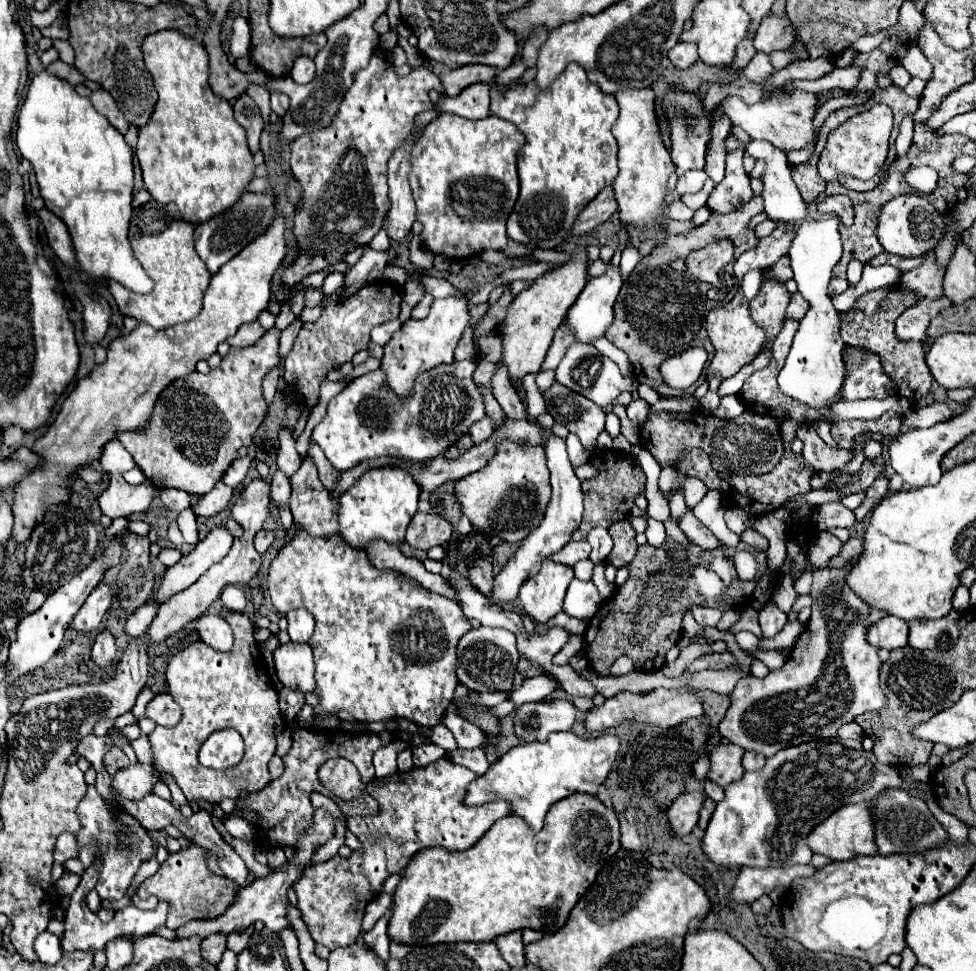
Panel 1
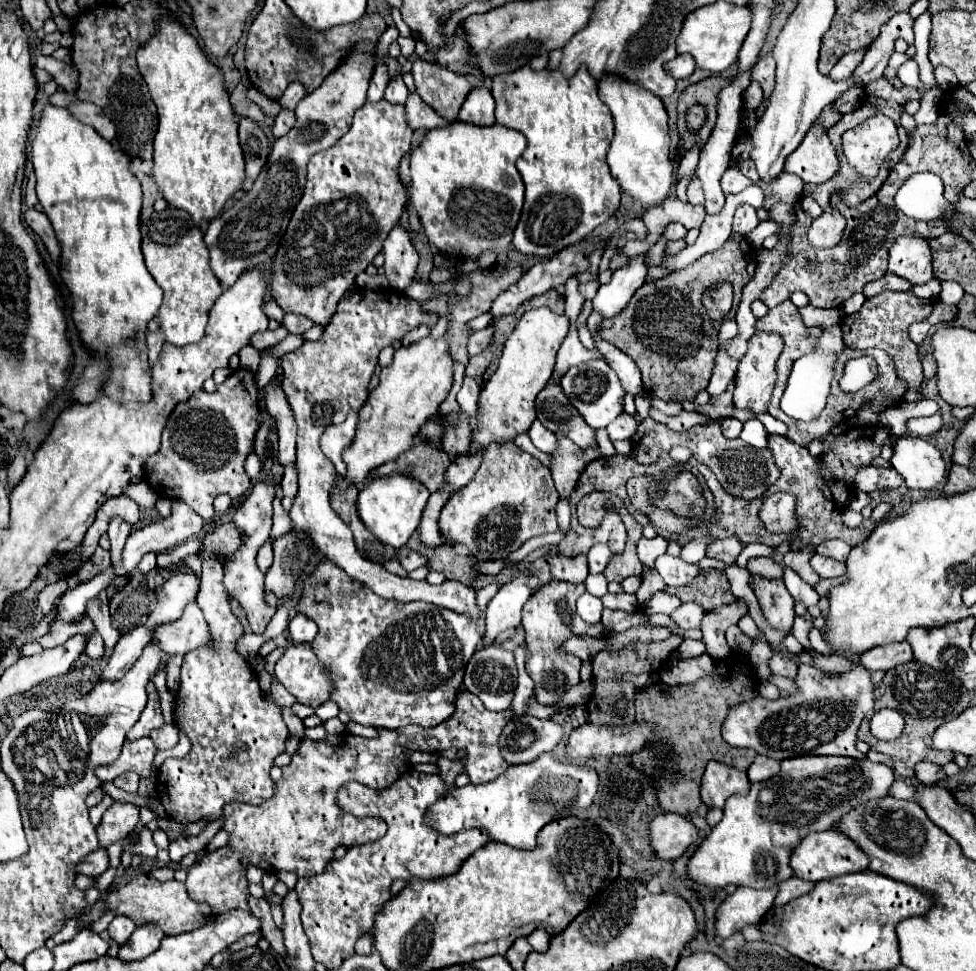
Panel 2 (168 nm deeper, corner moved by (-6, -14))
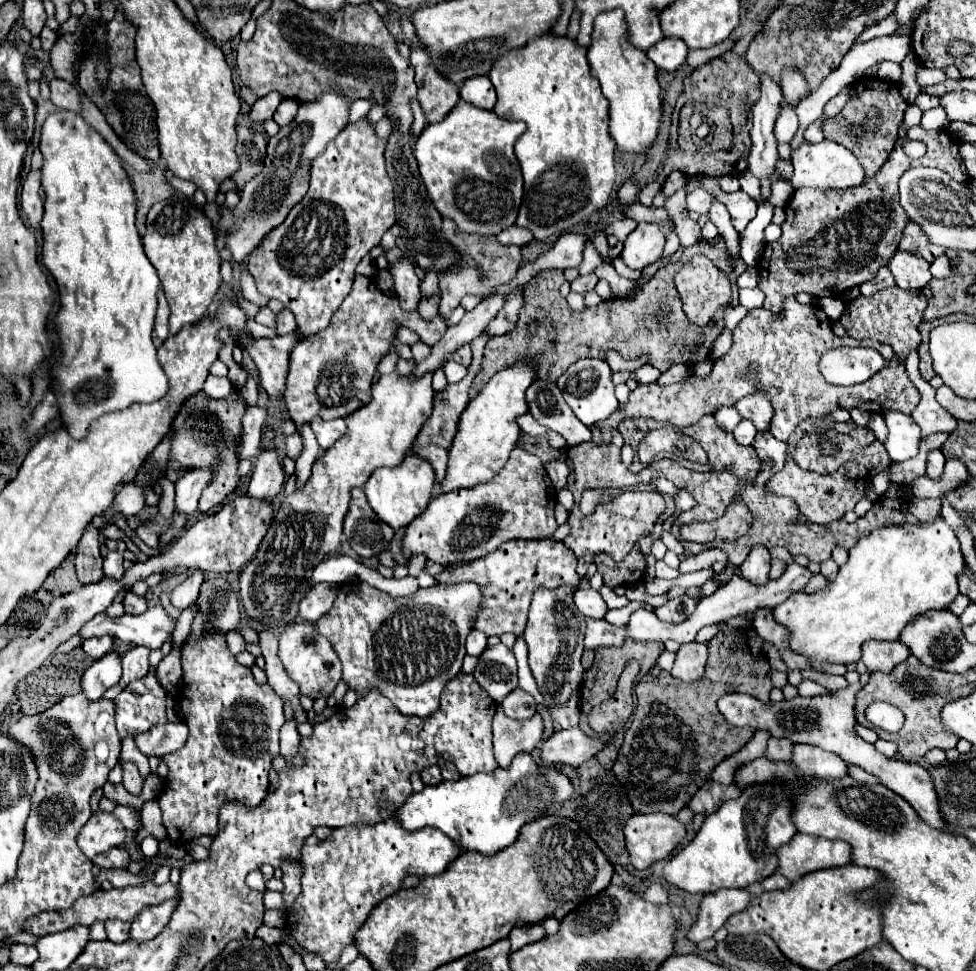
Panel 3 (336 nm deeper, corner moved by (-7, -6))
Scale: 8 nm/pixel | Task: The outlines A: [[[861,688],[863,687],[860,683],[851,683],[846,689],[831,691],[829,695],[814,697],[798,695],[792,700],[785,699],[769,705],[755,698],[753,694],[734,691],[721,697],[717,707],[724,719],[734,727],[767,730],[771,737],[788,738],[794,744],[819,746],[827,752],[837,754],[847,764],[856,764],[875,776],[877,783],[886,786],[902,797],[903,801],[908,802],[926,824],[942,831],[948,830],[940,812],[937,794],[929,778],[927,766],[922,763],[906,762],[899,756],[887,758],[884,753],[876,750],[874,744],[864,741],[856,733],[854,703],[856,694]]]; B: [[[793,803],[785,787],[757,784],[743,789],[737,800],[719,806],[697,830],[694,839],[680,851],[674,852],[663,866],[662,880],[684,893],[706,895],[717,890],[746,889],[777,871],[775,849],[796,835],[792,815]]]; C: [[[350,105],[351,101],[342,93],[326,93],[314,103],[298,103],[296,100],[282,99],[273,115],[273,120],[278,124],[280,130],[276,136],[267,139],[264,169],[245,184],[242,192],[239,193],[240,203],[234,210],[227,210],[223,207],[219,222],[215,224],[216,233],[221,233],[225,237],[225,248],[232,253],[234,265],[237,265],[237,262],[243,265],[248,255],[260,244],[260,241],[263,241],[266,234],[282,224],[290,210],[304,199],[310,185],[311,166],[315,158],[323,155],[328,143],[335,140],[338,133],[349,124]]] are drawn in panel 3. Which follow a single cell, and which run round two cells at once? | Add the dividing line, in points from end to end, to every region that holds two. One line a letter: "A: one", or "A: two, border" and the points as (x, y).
A: one
B: one
C: two, border (299, 103), (295, 116), (286, 125), (280, 127)

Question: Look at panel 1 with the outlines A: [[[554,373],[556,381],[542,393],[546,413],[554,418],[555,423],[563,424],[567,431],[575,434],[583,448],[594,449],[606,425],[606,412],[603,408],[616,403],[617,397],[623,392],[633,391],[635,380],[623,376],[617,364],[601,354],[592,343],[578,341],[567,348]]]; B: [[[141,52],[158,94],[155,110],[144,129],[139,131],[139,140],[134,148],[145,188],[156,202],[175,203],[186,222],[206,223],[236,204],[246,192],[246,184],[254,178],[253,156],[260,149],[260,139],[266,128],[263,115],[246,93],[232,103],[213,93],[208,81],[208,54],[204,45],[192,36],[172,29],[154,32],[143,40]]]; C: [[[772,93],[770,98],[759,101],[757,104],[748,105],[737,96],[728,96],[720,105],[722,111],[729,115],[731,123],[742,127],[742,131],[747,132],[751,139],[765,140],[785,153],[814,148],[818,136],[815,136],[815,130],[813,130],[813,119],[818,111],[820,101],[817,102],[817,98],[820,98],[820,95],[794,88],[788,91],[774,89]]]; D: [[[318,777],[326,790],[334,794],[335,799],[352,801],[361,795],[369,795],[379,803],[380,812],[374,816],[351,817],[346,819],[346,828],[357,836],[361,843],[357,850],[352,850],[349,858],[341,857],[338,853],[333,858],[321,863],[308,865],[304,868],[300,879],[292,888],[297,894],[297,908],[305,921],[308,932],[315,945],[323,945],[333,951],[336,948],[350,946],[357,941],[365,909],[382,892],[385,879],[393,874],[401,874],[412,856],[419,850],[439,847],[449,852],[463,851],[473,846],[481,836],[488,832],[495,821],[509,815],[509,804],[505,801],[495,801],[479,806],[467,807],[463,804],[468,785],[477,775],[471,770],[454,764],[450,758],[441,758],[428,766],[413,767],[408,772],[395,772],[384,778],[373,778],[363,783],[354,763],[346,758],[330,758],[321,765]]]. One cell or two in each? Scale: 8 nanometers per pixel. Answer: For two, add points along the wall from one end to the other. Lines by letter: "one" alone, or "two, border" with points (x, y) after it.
A: two, border (556, 380), (558, 383), (588, 397), (602, 408)
B: two, border (232, 103), (234, 119), (244, 130), (247, 147), (253, 154)
C: one
D: one

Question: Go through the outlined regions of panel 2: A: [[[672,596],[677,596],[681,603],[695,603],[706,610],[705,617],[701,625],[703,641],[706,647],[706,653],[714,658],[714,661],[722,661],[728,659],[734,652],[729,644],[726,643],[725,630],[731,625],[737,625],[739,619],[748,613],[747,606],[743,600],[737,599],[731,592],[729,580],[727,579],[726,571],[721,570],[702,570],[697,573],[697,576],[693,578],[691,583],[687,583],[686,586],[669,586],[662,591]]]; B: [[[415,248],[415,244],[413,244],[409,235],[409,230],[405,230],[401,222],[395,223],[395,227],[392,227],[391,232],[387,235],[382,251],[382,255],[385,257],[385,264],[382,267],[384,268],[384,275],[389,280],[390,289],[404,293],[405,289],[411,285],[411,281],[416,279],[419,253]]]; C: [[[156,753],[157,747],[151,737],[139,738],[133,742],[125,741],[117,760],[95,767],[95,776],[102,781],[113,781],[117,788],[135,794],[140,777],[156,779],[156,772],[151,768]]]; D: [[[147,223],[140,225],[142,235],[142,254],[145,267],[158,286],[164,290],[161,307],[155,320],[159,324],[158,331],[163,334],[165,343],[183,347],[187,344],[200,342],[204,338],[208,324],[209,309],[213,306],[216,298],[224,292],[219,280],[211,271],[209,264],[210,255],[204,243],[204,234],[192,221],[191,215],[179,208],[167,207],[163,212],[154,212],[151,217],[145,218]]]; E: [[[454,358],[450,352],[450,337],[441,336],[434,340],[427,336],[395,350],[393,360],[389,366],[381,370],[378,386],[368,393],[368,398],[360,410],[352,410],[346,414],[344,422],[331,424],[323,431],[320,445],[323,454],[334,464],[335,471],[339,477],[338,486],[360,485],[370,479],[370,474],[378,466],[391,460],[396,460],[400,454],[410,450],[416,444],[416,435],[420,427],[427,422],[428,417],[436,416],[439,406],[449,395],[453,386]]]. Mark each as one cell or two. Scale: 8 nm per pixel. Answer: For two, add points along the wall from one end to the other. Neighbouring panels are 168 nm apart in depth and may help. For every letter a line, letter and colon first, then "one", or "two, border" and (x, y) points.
A: two, border (738, 600), (722, 605), (706, 611)
B: one
C: two, border (139, 777), (132, 770), (127, 770), (119, 773), (111, 780)
D: one
E: two, border (358, 411), (357, 431), (353, 441), (342, 454), (346, 474), (339, 478)

